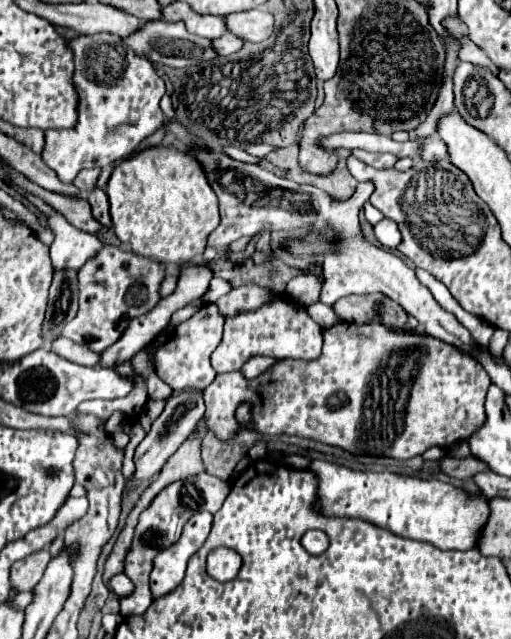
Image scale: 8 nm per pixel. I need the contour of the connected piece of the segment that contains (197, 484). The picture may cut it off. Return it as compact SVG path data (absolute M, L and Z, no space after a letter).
M200 473L200 475L192 475L188 479L180 479L168 487L164 487L154 499L152 503L142 511L138 527L136 527L136 535L134 535L134 557L126 557L126 575L132 579L132 583L136 585L136 591L128 597L120 599L120 615L122 617L130 617L130 615L140 615L144 613L150 603L152 603L152 593L150 593L150 585L148 585L148 575L152 571L152 563L154 557L168 549L170 545L174 545L184 529L184 523L198 511L208 511L208 513L216 513L224 499L228 497L230 491L230 483L222 481L210 473Z

